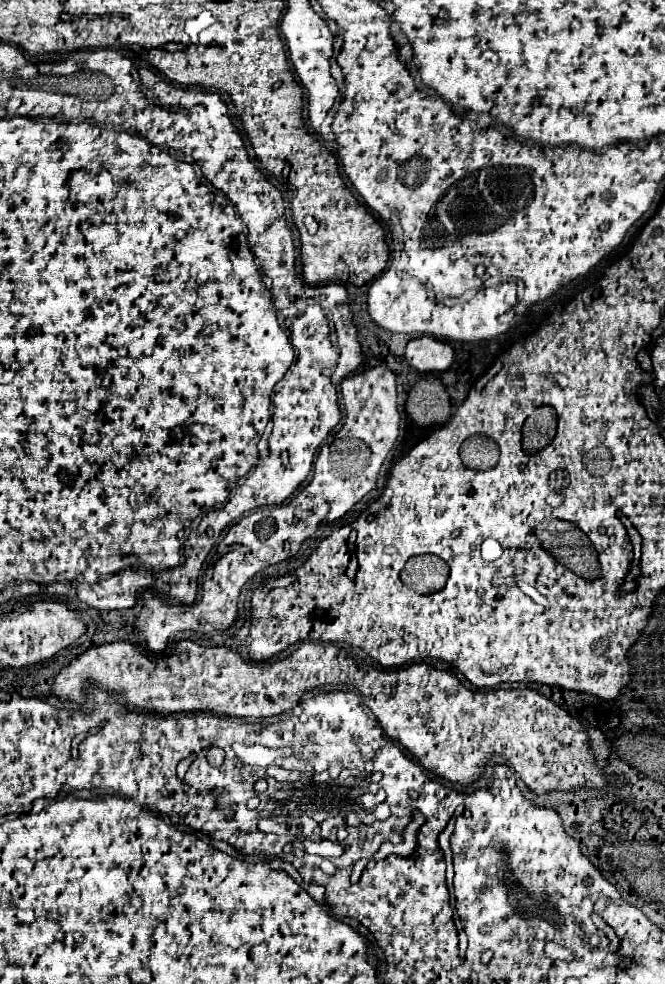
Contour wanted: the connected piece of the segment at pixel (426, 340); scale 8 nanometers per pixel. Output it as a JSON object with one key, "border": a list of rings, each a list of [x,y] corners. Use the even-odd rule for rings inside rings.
{"border":[[[417,337],[407,343],[405,357],[409,365],[421,373],[445,371],[453,361],[453,349],[433,337]]]}

